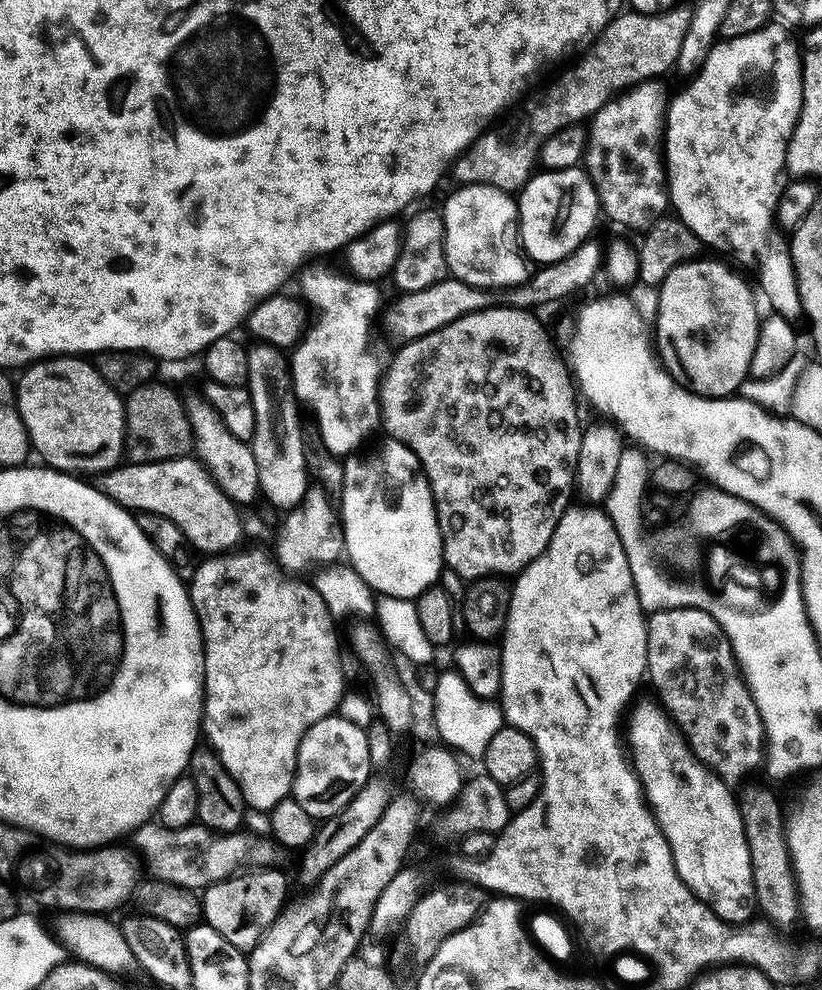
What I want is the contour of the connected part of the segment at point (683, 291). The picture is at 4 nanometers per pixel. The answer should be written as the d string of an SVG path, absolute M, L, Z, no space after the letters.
M700 259L681 261L666 274L665 280L659 285L656 324L654 320L654 347L660 363L683 388L689 388L697 396L728 398L739 393L740 384L749 379L751 356L758 342L762 313L756 309L757 293L753 285L748 285L735 272L737 269L731 263L728 265L720 260Z

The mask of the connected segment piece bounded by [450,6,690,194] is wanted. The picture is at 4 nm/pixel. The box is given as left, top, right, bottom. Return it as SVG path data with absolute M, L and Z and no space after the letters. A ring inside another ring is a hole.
M673 6L667 12L646 14L624 10L613 16L600 35L583 49L584 57L573 68L566 69L545 92L534 93L517 116L481 132L475 142L456 157L450 176L460 186L485 184L509 194L519 193L537 171L544 141L566 126L595 116L597 110L610 102L613 96L644 80L663 77L663 72L677 67L689 15L687 7Z

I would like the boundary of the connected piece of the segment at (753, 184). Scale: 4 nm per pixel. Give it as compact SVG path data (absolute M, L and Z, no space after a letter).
M769 22L764 25L764 27L759 28L758 30L754 30L753 32L747 32L746 34L742 34L741 36L734 36L731 38L724 38L721 39L719 42L713 44L712 49L709 50L708 56L706 59L704 59L703 64L700 65L698 71L695 73L696 76L693 78L692 81L689 82L688 85L685 86L684 89L681 90L680 93L677 94L676 97L669 99L666 104L666 123L663 125L662 128L662 159L666 165L666 183L668 186L668 199L670 201L670 208L673 213L677 217L680 218L680 220L690 228L690 230L693 232L694 235L697 236L697 238L700 240L701 245L708 246L708 244L713 244L716 248L724 248L728 247L730 251L736 252L736 260L735 263L737 265L740 264L753 264L754 267L756 267L756 280L755 283L758 285L760 283L759 291L762 293L764 291L764 296L766 299L768 299L768 304L770 306L769 309L773 313L777 313L781 316L784 316L785 319L791 322L798 321L797 319L801 319L802 316L802 309L800 306L800 295L798 294L798 282L796 281L796 271L794 270L794 266L792 265L792 249L790 247L790 240L787 235L784 236L772 236L772 224L773 228L774 225L777 223L776 219L776 207L780 204L782 199L782 183L780 184L780 179L785 179L786 176L786 169L784 166L784 163L786 162L786 150L788 149L788 143L790 142L790 138L792 137L792 131L794 130L794 126L798 122L798 118L800 117L800 111L802 110L802 102L804 99L802 98L802 80L801 80L801 74L800 74L800 66L802 63L802 54L801 51L798 49L798 44L796 41L796 44L794 41L792 41L792 36L788 32L789 29L785 27L783 23L780 22Z

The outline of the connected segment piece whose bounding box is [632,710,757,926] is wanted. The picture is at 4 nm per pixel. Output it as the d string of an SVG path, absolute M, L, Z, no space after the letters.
M656 710L653 716L640 716L636 722L638 725L632 734L632 756L649 803L668 839L674 866L682 882L686 882L689 890L703 900L708 909L725 924L739 926L749 923L754 916L752 908L754 912L757 907L756 891L752 881L750 850L746 846L744 823L740 817L737 797L732 797L733 789L721 776L708 769L701 760L697 760L683 739L674 735L673 727L663 711Z

